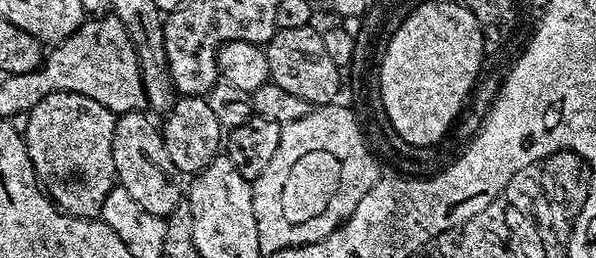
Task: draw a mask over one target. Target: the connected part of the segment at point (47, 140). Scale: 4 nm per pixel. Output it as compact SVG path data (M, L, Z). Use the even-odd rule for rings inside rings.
M53 92L32 107L25 119L27 154L43 192L64 213L98 218L105 195L117 184L113 163L116 114L81 93Z

